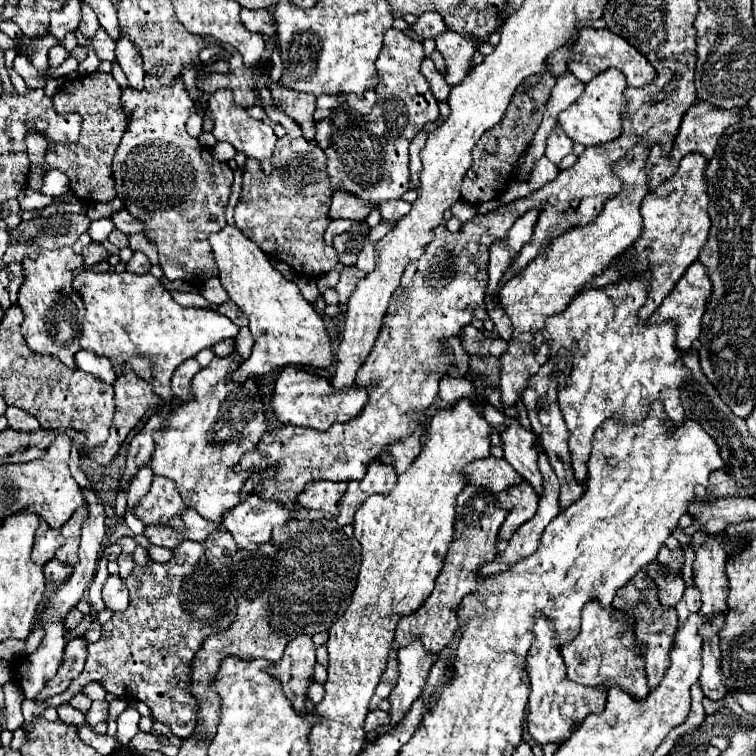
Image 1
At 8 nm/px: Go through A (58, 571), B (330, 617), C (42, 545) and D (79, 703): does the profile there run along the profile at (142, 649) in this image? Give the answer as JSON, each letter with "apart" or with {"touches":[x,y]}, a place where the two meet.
{"A":"apart","B":{"touches":[196,653]},"C":"apart","D":{"touches":[74,695]}}

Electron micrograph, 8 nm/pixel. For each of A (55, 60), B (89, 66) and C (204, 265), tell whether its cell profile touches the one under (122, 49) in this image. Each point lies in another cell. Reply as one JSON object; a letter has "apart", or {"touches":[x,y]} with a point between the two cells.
{"A":"apart","B":"apart","C":{"touches":[141,88]}}

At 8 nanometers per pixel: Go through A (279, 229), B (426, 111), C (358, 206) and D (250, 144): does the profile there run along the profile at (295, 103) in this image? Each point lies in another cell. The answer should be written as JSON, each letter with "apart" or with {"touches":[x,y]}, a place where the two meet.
{"A":{"touches":[288,115]},"B":{"touches":[315,131]},"C":"apart","D":"apart"}

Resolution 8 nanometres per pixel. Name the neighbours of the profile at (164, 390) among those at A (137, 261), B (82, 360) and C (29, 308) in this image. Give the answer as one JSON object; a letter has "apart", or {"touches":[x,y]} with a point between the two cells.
{"A":{"touches":[137,273]},"B":{"touches":[98,354]},"C":{"touches":[82,304]}}

